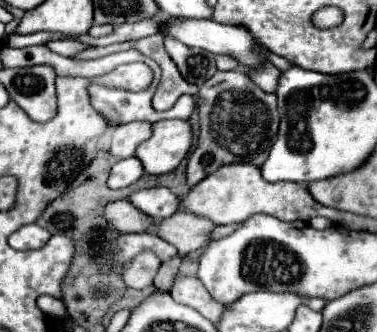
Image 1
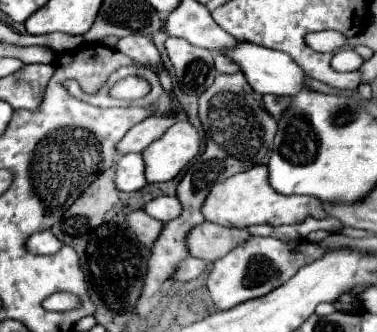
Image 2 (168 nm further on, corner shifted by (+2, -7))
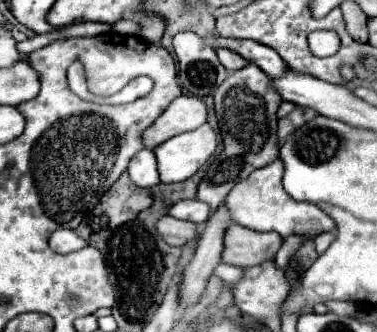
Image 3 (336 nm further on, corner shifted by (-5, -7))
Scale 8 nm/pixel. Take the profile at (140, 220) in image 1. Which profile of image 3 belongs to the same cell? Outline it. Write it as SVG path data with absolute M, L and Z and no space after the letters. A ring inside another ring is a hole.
M169 215L159 219L157 231L167 243L171 243L175 247L183 247L183 245L195 241L195 237L199 235L197 223L181 221L181 219L175 219L175 217L169 217Z

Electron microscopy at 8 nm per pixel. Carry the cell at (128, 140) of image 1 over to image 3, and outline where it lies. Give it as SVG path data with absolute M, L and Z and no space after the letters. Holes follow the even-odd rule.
M181 95L165 109L165 113L153 123L153 127L149 127L143 133L143 143L145 147L155 149L173 135L193 131L205 121L207 121L207 105L193 95Z

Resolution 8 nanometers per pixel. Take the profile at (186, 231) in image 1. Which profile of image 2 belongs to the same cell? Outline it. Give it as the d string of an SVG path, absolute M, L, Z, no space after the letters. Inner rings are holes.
M204 221L192 227L192 231L186 235L186 247L192 257L212 263L222 255L226 255L228 251L232 251L232 247L244 243L244 239L248 237L250 235L244 229L234 229L234 227L228 229L228 227L220 227L216 223Z

